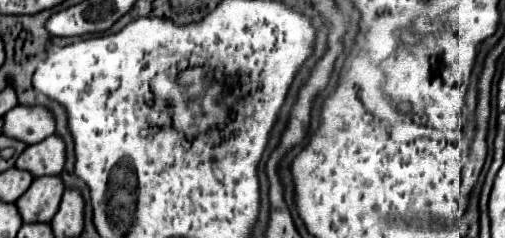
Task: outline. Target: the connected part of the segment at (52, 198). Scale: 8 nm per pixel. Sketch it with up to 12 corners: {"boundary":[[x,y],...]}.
{"boundary":[[35,178],[17,200],[23,222],[51,222],[65,184]]}

